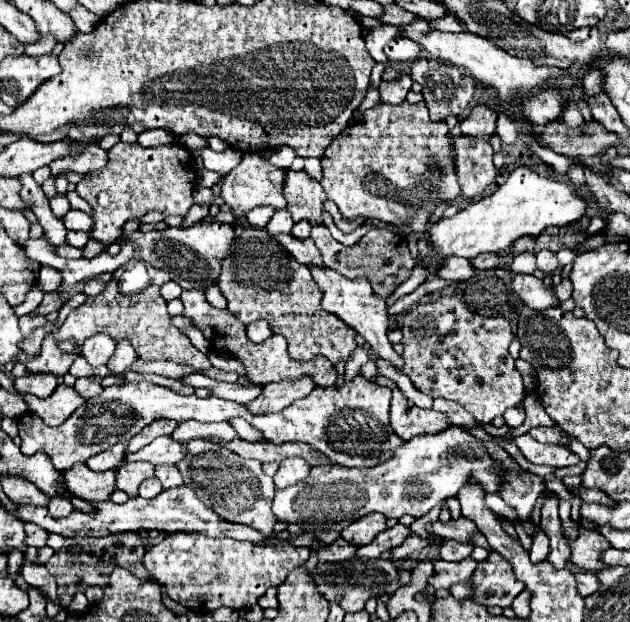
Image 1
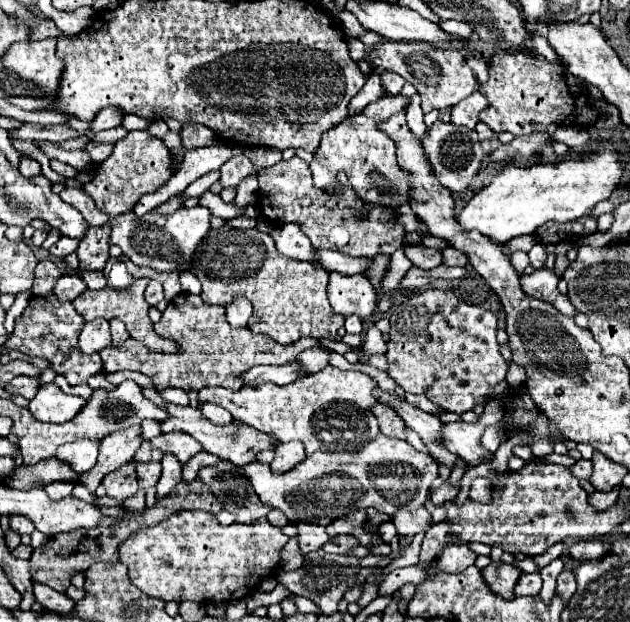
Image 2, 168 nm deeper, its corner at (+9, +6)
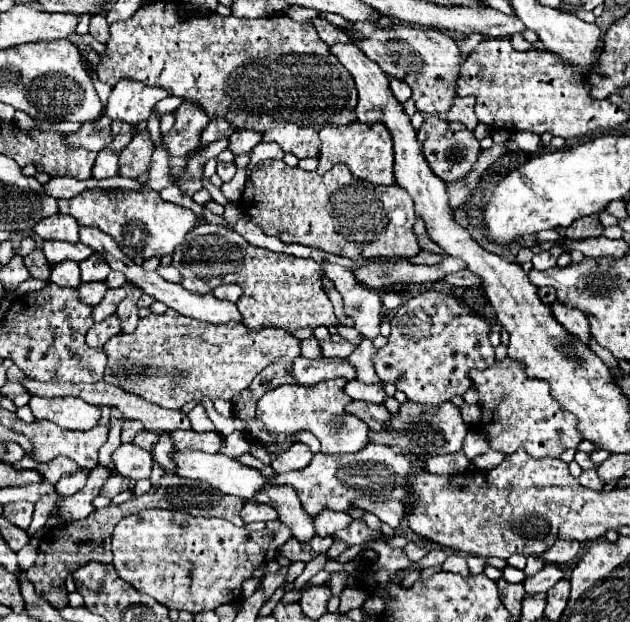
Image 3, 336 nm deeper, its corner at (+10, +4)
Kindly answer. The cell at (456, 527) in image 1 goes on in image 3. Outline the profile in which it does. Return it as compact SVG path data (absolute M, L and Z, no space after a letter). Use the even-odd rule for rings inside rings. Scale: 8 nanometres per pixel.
M355 499L353 501L355 507L369 511L373 515L377 515L383 523L391 525L393 529L399 527L399 523L403 521L403 517L407 515L407 507L401 501L369 501L369 499Z

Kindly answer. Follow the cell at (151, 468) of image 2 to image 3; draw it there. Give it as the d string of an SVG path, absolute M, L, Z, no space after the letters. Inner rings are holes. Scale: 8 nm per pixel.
M119 445L113 453L113 463L117 467L117 473L121 473L127 479L149 479L153 459L151 453L137 447L137 445Z

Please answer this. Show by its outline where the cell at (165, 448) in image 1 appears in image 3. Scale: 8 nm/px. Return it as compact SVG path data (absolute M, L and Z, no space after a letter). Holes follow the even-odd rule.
M173 431L169 433L177 451L203 451L217 453L221 445L219 433L197 433L197 431Z

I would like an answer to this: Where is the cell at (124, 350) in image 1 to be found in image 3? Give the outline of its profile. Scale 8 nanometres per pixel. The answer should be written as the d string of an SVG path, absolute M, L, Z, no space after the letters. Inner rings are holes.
M135 289L133 293L129 293L119 305L117 305L117 317L121 319L121 333L129 333L137 327L137 321L139 321L139 307L137 307L137 299L143 295L141 289Z

